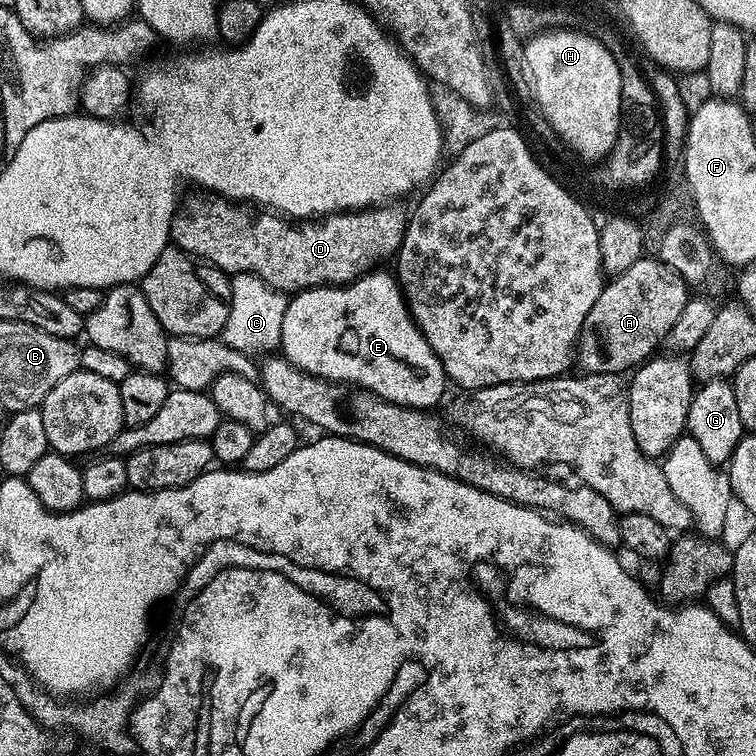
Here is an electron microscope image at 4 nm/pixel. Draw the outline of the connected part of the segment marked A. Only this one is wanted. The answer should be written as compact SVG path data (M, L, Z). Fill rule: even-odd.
M642 258L634 262L630 270L611 277L598 302L590 306L574 353L575 363L581 364L585 373L624 374L635 369L659 349L656 348L659 344L667 341L674 322L682 318L682 310L686 310L690 298L689 285L679 271L663 259L648 259Z

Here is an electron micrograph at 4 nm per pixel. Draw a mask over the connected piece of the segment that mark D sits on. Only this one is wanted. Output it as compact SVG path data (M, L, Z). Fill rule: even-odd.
M228 198L192 200L185 208L183 205L172 219L170 240L181 252L187 252L189 257L196 258L196 255L200 255L201 261L214 265L225 274L249 272L279 292L295 294L305 292L307 288L351 284L367 272L379 269L383 260L391 261L399 253L404 232L408 229L409 213L403 212L400 206L393 202L367 210L333 212L315 222L293 222L271 210L257 211L255 207Z

